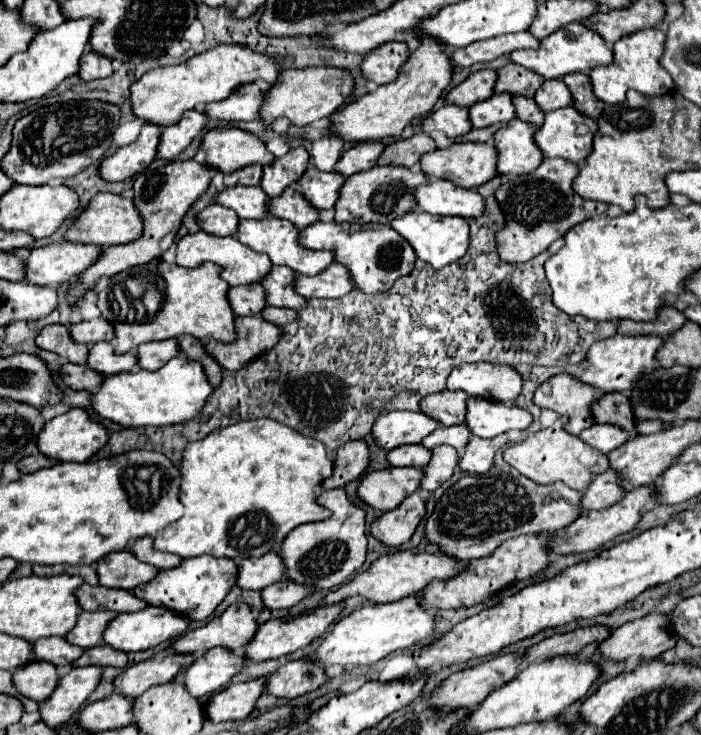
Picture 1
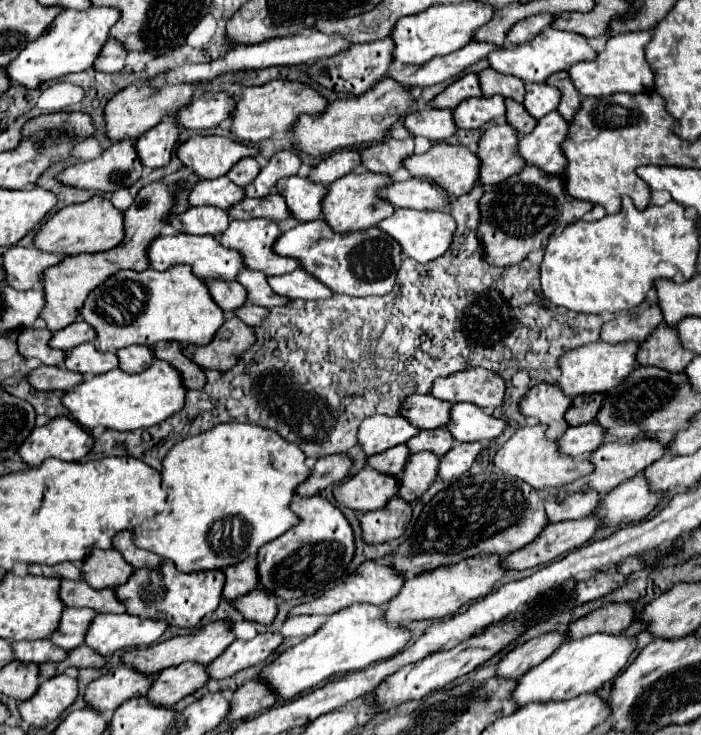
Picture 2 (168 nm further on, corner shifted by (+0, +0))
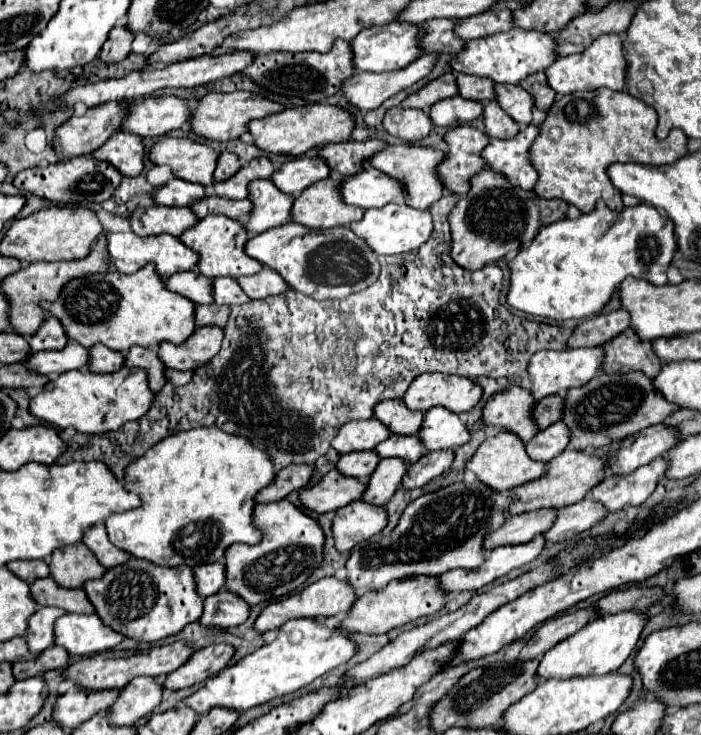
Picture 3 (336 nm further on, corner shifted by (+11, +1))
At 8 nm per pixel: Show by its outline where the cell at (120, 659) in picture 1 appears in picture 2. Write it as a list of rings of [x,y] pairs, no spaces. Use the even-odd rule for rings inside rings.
[[[81,644],[81,646],[73,648],[63,662],[57,664],[57,670],[61,674],[67,666],[75,666],[75,668],[101,668],[101,666],[105,666],[105,662],[107,662],[107,658],[97,656],[97,652],[91,652],[91,648]]]

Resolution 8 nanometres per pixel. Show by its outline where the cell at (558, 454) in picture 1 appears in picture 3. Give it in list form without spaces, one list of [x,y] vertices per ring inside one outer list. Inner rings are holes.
[[[500,431],[498,435],[488,437],[478,447],[474,457],[466,463],[466,469],[474,471],[482,483],[490,485],[496,491],[508,491],[508,487],[516,487],[516,483],[528,483],[528,479],[540,479],[540,475],[544,475],[544,467],[546,463],[536,463],[534,459],[530,459],[528,453],[524,451],[524,441],[516,439],[516,435],[508,431]]]

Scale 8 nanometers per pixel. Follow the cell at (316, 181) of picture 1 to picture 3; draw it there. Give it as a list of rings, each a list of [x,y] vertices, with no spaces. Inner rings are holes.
[[[258,179],[248,185],[250,199],[254,203],[254,209],[250,213],[250,219],[244,223],[250,235],[260,235],[268,229],[280,227],[284,223],[292,221],[292,203],[294,195],[288,195],[280,191],[270,179]]]

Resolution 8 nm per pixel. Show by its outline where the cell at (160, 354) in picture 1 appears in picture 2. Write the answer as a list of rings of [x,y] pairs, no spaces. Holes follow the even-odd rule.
[[[127,346],[117,350],[119,368],[127,374],[143,372],[147,366],[151,366],[151,348],[147,346]]]

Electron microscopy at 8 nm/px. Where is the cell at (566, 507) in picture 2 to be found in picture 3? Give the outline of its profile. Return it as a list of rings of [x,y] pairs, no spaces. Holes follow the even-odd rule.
[[[528,511],[528,515],[512,515],[498,531],[486,535],[484,547],[490,551],[500,545],[528,543],[540,531],[548,531],[556,515],[558,511]]]

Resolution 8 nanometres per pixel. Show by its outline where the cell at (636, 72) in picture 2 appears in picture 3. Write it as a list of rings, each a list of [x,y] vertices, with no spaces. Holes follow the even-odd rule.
[[[600,35],[586,51],[566,55],[556,59],[552,67],[546,69],[548,85],[562,95],[574,91],[594,91],[600,87],[608,87],[612,91],[622,91],[626,83],[626,59],[622,53],[622,37],[620,35]]]

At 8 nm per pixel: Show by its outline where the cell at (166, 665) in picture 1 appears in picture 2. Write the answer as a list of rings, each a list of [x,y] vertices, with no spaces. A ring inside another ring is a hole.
[[[119,666],[115,672],[109,672],[87,686],[85,704],[101,714],[113,712],[125,700],[145,696],[153,680],[155,676],[141,676],[131,666]]]

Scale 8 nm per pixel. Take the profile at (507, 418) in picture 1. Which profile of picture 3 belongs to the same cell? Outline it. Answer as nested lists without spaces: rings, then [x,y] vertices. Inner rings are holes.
[[[432,407],[424,415],[420,439],[428,451],[452,449],[470,441],[470,431],[460,417],[446,407]]]

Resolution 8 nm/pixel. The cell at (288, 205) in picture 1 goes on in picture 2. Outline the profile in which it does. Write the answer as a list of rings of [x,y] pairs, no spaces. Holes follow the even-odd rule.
[[[269,194],[265,198],[243,198],[227,210],[231,218],[269,218],[269,220],[287,220],[287,204],[283,196]]]

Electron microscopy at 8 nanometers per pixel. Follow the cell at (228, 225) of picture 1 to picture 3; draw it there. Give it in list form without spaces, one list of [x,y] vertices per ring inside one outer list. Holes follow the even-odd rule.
[[[150,207],[150,209],[136,209],[130,215],[130,225],[136,235],[180,235],[184,227],[192,227],[196,223],[196,215],[190,207]]]

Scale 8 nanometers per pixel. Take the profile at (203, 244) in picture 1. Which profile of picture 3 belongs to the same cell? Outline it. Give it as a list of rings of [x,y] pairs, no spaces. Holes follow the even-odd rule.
[[[132,231],[128,233],[108,233],[108,249],[110,249],[110,263],[120,271],[120,273],[134,273],[140,267],[144,267],[148,261],[156,263],[156,271],[162,277],[180,273],[180,271],[190,271],[196,267],[196,251],[190,247],[184,247],[178,237],[174,235],[154,235],[154,237],[140,237]]]

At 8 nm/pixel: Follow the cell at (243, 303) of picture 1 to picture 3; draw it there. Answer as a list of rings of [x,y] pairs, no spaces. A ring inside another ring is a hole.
[[[198,271],[174,273],[164,279],[170,291],[178,291],[180,295],[192,299],[198,305],[212,303],[212,279],[204,279]]]

